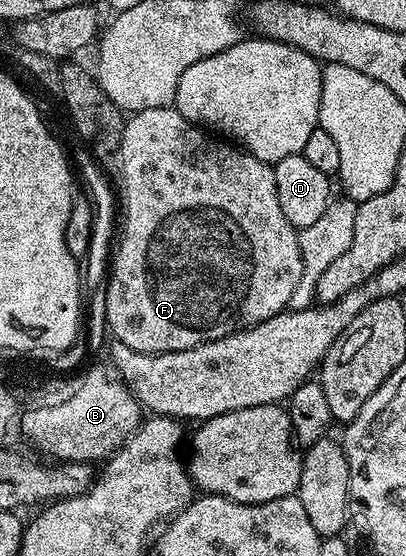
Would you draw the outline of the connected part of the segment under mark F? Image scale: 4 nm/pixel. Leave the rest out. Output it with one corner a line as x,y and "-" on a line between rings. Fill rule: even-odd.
175,106
151,107
127,116
118,156
119,163
118,203
122,208
122,215
124,211
124,232
121,235
119,232
118,235
118,246
110,263
105,293
107,330
115,342
130,345
130,349
151,355
194,349
194,345
218,341
220,337
258,325
287,308
294,297
294,289
298,289
300,278
304,276
304,266
297,228
292,227
290,221
286,221
282,205
278,205
278,185
274,181
274,170
269,164
231,142
213,137
205,128
197,127
189,119
182,117
182,113
177,111

